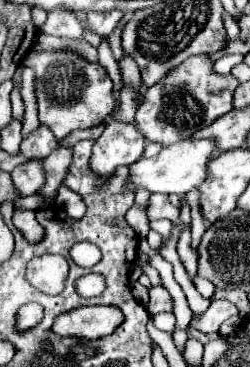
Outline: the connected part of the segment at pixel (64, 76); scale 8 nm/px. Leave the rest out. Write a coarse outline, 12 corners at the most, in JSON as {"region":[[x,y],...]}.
{"region":[[71,51],[23,59],[57,139],[101,125],[113,81]]}

